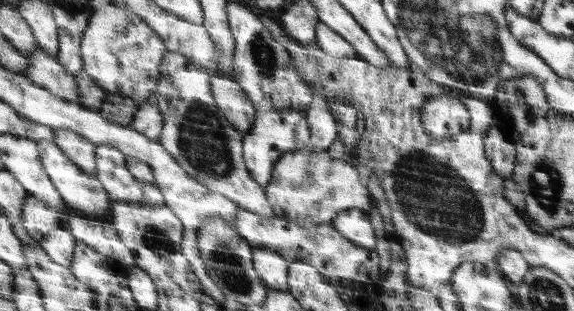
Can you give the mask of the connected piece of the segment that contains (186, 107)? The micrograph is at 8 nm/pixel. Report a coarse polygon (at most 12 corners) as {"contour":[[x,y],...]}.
{"contour":[[167,50],[159,144],[210,191],[275,211],[224,117],[212,71]]}

